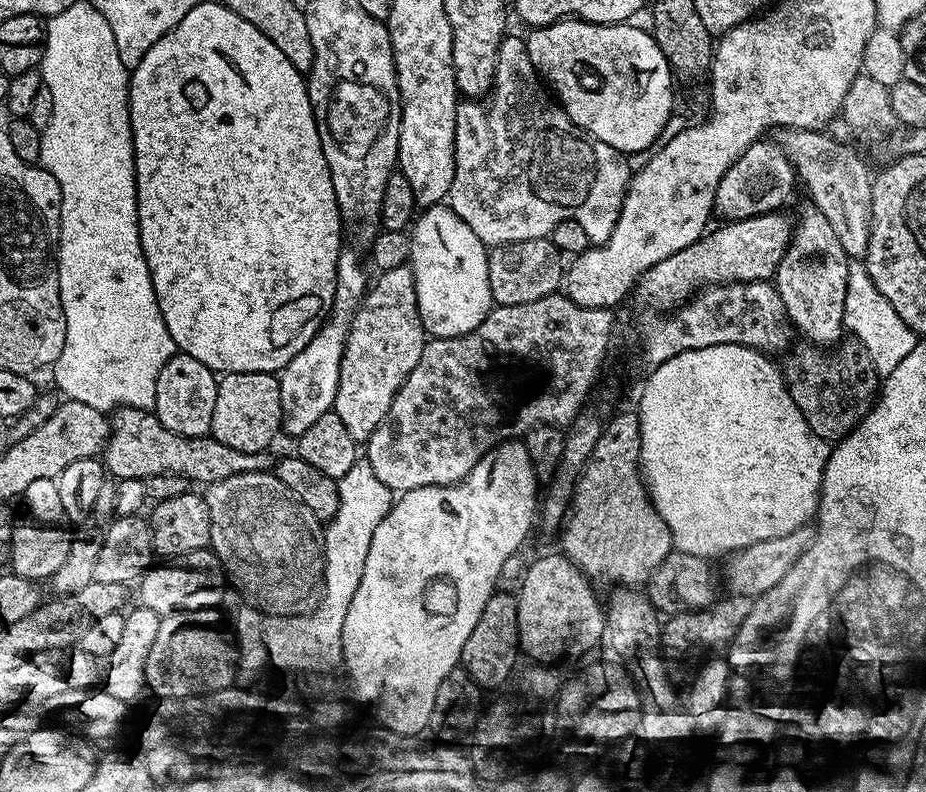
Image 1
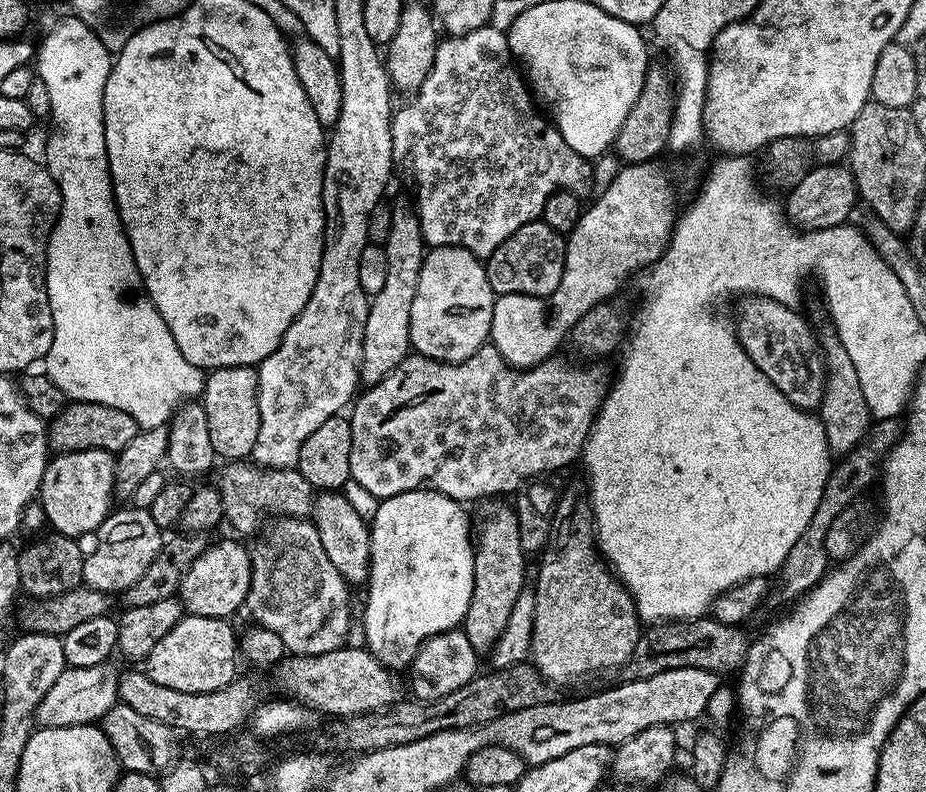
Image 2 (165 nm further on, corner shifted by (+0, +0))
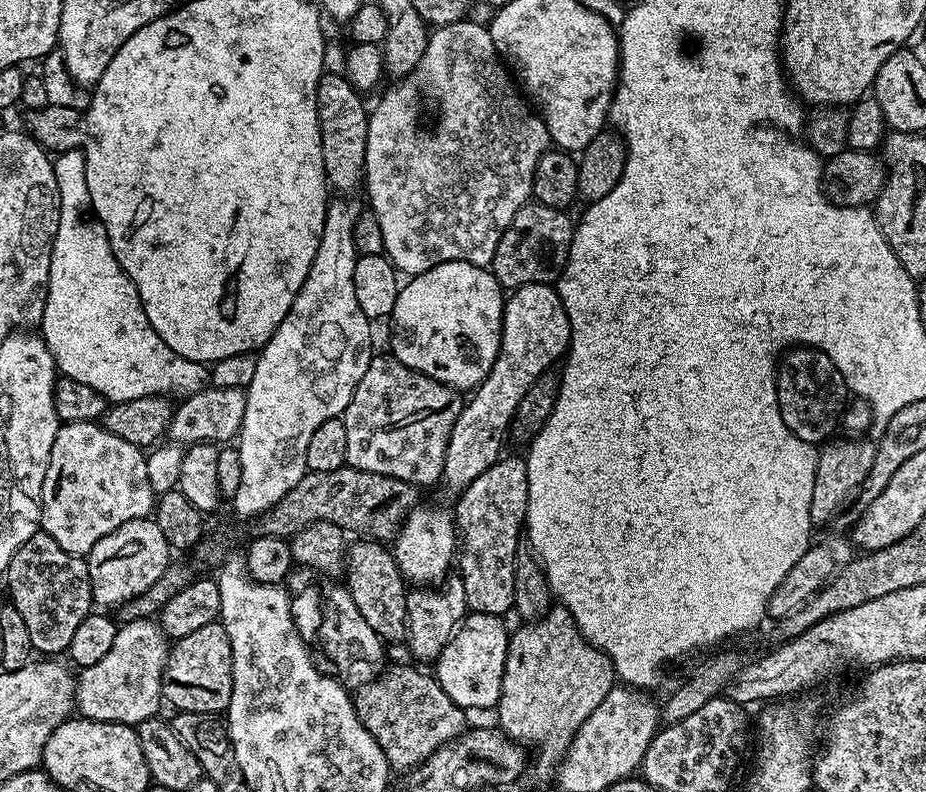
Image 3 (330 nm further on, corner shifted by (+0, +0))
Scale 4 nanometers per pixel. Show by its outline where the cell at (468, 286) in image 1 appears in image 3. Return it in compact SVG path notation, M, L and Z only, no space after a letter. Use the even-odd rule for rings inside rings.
M381 254L379 256L360 256L354 266L354 294L358 298L358 306L362 306L362 310L368 317L377 318L376 316L388 316L392 312L392 348L391 355L395 356L406 366L410 366L414 370L418 370L422 374L426 374L430 378L434 378L438 382L442 382L446 386L457 390L475 390L488 375L494 366L494 358L500 349L500 331L502 330L502 322L504 321L504 302L506 299L505 289L500 287L496 276L487 267L471 264L470 262L462 262L455 260L454 262L442 262L438 266L434 266L430 270L426 270L422 274L411 277L407 281L408 285L401 290L396 296L396 301L392 304L392 276L394 277L394 269L392 261L387 256Z

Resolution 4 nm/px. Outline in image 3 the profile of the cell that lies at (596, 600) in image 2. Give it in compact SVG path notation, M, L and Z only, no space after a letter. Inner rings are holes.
M553 606L541 620L524 622L519 626L521 628L517 632L515 629L508 637L502 690L494 715L500 719L498 721L500 731L505 732L511 740L529 749L536 748L536 772L544 776L548 771L549 775L564 759L574 734L580 729L582 722L586 722L586 718L590 718L590 714L598 710L602 698L610 694L618 677L607 654L599 652L593 644L585 641L574 618L568 615L566 609Z

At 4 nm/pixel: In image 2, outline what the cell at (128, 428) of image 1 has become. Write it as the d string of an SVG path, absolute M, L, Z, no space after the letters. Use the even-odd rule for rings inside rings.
M228 462L223 465L224 469L220 473L215 473L214 487L220 492L222 498L222 510L224 511L225 521L241 537L257 535L256 527L260 524L260 519L264 515L272 516L271 518L283 518L285 516L295 516L297 518L308 518L312 514L312 502L314 499L314 489L306 478L296 468L262 468L255 462Z

